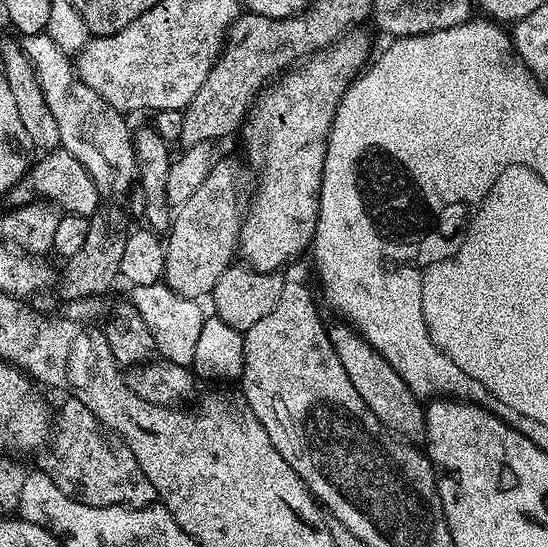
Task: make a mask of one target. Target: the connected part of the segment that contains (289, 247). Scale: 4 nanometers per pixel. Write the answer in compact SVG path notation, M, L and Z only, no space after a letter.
M360 27L353 28L339 37L334 44L311 54L303 63L287 70L271 88L256 98L248 116L244 118L244 149L248 152L249 163L260 169L260 182L256 185L252 202L249 205L247 202L246 212L240 223L238 253L259 273L283 270L282 267L287 261L294 260L307 245L309 248L313 244L316 220L320 214L320 188L330 127L334 123L336 108L344 98L344 92L359 78L370 61L368 52L372 49L372 41L362 30Z

